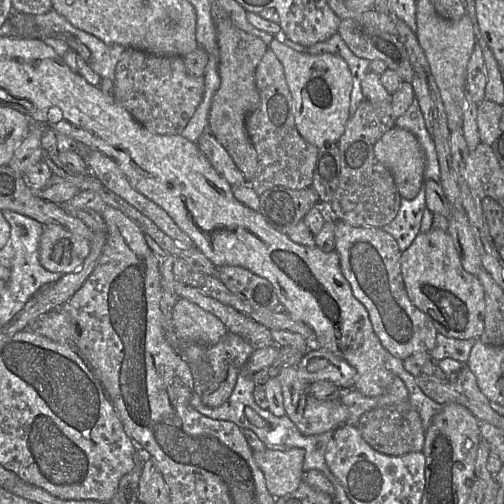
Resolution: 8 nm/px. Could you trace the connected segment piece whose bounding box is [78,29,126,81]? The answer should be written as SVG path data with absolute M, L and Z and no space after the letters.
M78 29L79 41L91 52L89 66L101 77L101 80L109 78L115 79L115 69L122 54L126 50L121 45L108 45L92 34Z

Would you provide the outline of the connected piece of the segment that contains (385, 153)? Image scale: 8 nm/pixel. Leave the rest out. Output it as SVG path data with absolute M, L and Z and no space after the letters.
M395 125L376 142L374 154L391 172L401 198L414 199L425 184L425 156L415 135Z

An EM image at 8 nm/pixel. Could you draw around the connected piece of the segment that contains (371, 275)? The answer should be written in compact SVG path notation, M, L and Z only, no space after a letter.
M337 220L335 248L341 271L353 295L366 308L373 330L382 346L394 357L405 360L436 347L436 330L430 317L409 299L401 273L401 254L397 241L382 228L357 227Z

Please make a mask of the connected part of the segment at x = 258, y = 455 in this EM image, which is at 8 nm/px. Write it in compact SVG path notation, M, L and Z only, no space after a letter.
M300 448L253 451L254 460L264 474L267 489L276 499L294 492L303 483L304 454L305 451Z

